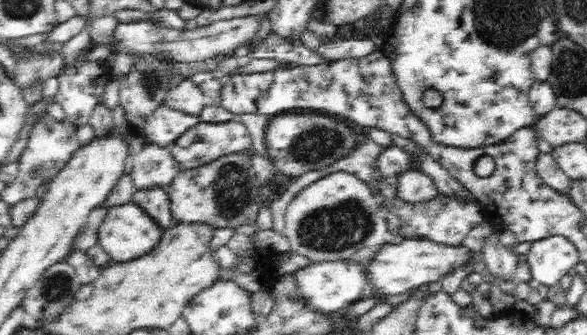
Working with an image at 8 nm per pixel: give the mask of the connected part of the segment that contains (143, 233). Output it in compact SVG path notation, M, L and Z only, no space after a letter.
M132 202L112 206L98 227L98 244L110 254L112 262L127 262L150 253L160 243L164 229L152 216Z

